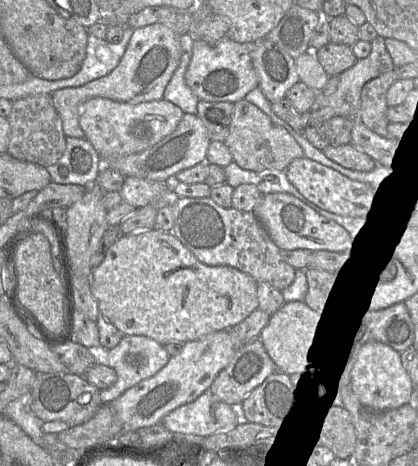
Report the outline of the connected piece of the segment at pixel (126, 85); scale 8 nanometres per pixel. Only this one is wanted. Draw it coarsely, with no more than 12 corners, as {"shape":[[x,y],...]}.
{"shape":[[154,23],[134,29],[118,66],[51,94],[66,137],[85,138],[78,107],[103,97],[160,100],[181,37]]}

